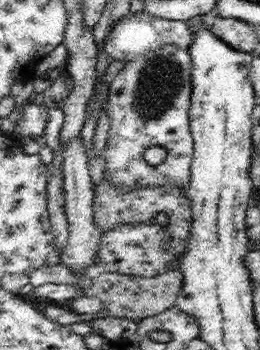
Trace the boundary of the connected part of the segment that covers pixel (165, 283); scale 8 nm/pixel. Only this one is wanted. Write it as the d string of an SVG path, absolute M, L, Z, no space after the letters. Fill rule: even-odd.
M179 269L158 275L156 278L104 272L93 281L89 293L102 300L103 308L109 310L111 317L134 319L136 321L174 307L182 289L182 275Z

